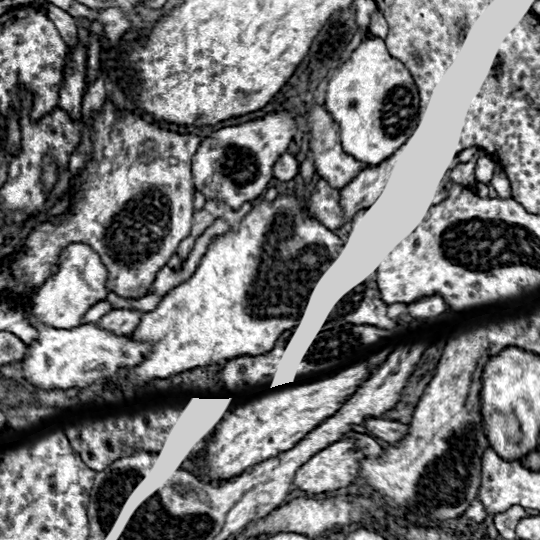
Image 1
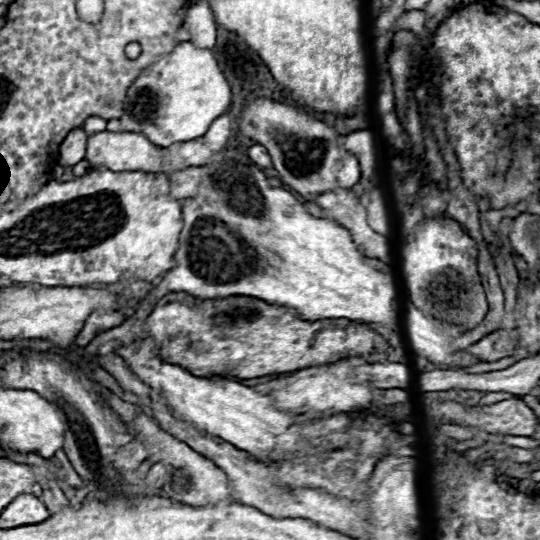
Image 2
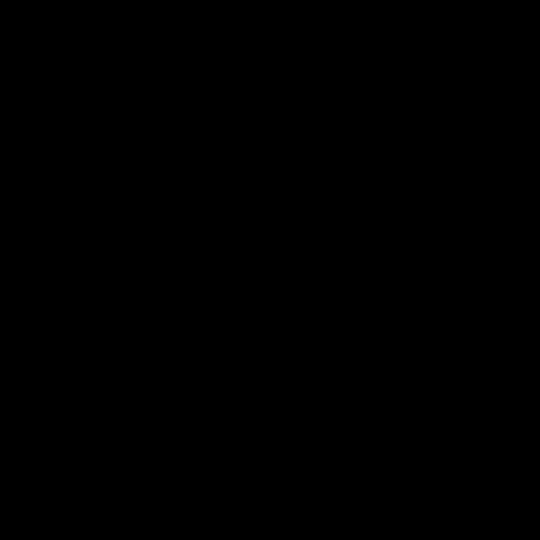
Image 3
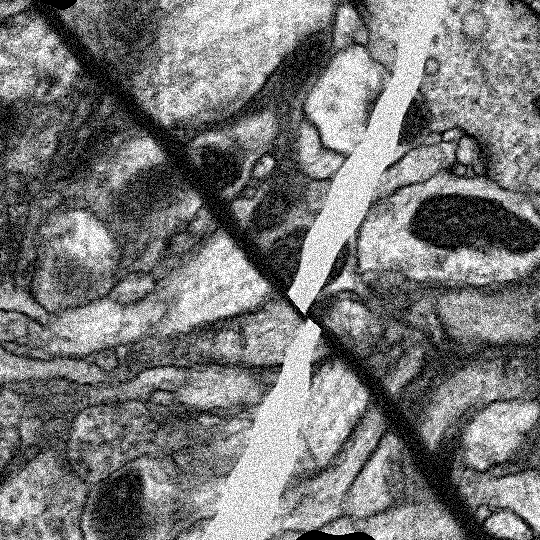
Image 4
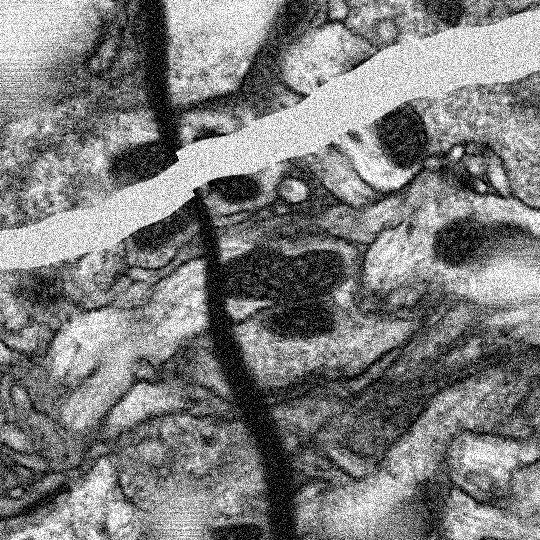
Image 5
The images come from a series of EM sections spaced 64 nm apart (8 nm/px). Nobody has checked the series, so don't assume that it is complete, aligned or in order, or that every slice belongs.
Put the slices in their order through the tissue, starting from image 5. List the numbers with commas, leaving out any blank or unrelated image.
5, 1, 4, 2

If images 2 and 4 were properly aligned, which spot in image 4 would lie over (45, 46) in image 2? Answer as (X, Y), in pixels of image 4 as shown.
(513, 67)

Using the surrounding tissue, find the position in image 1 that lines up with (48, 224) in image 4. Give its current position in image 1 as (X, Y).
(50, 255)

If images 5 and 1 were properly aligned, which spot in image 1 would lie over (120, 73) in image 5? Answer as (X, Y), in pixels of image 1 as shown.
(91, 110)

